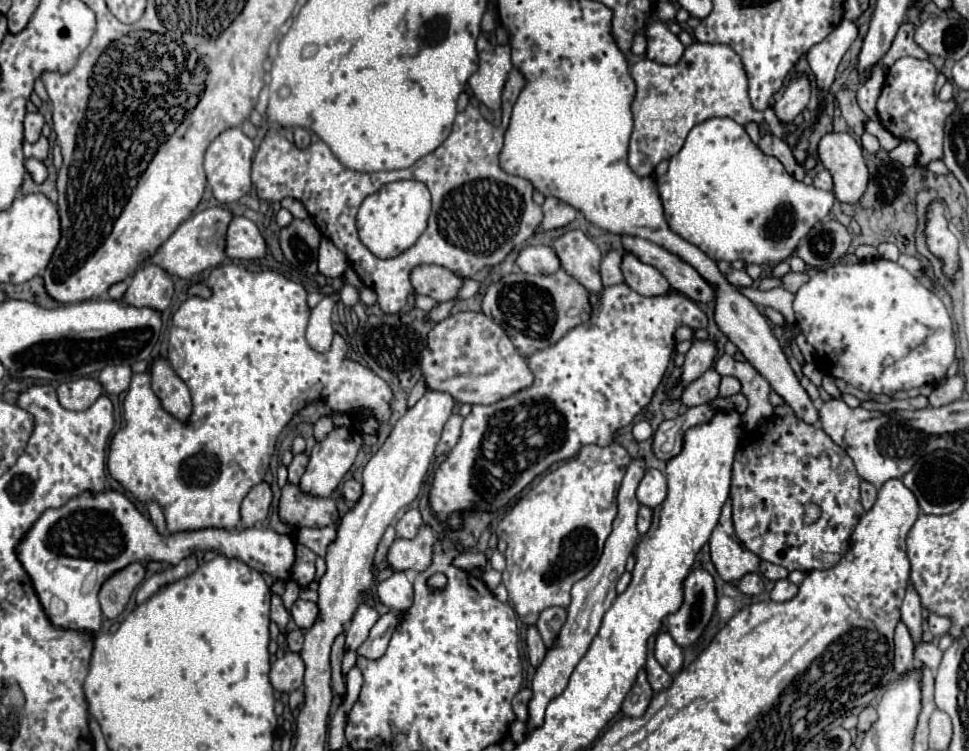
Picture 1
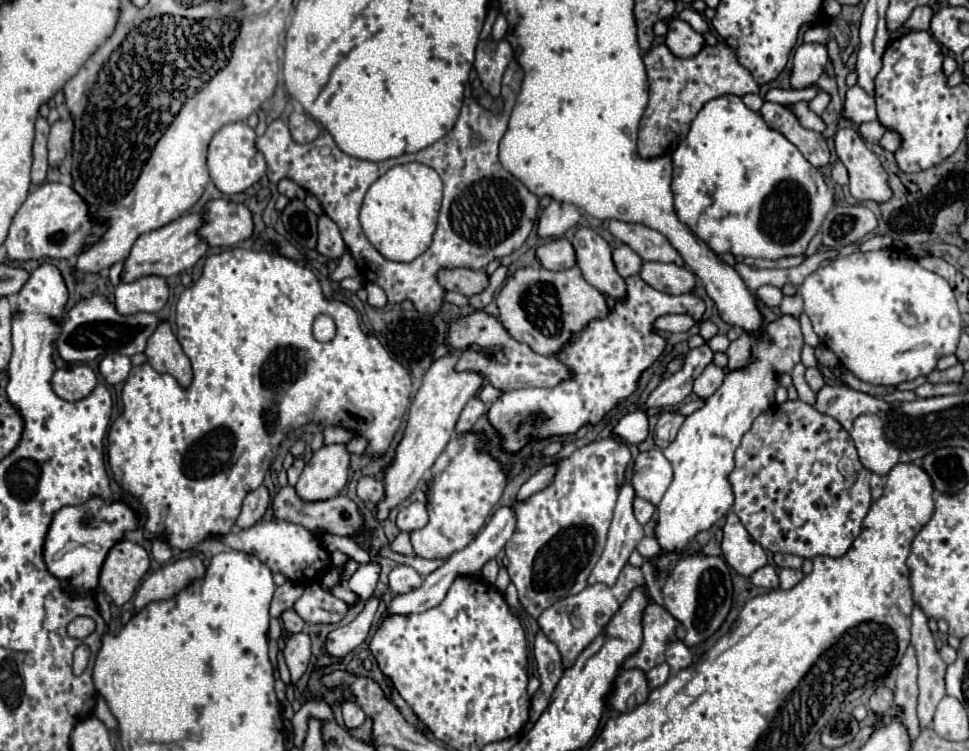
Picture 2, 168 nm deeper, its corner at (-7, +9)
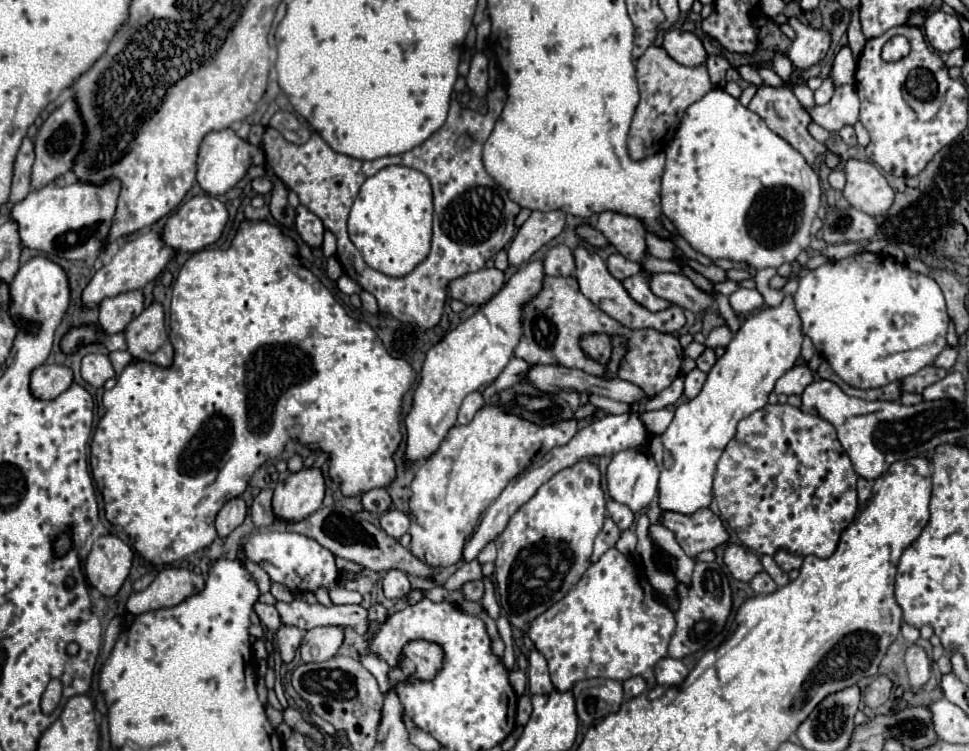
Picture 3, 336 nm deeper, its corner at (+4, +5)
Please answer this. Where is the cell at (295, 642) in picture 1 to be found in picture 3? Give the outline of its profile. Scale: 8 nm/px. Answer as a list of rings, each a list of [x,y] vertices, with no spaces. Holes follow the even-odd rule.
[[[255,602],[253,610],[257,612],[257,616],[259,616],[259,620],[261,620],[263,626],[267,626],[271,632],[277,632],[277,628],[281,626],[281,618],[277,616],[277,610],[275,610],[273,606],[269,606],[269,604],[261,604],[261,602]]]

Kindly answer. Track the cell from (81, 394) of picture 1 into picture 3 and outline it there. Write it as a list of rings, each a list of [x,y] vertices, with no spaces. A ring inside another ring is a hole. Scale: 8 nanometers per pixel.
[[[43,364],[31,372],[29,390],[39,400],[53,400],[73,384],[73,372],[67,366]]]

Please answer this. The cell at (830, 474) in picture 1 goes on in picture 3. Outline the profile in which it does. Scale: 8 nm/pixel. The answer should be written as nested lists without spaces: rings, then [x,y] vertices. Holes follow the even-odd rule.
[[[767,404],[761,410],[753,412],[751,416],[743,418],[737,424],[735,438],[727,444],[727,448],[723,450],[723,454],[721,454],[719,462],[717,462],[717,472],[715,472],[715,482],[713,482],[713,496],[715,496],[717,504],[719,504],[721,518],[731,526],[731,530],[735,530],[735,534],[739,536],[743,546],[747,546],[755,554],[759,554],[759,556],[763,556],[763,554],[775,556],[779,550],[787,550],[787,552],[793,552],[793,554],[799,554],[799,556],[813,554],[813,556],[819,556],[819,558],[829,558],[837,548],[841,532],[845,530],[845,526],[851,524],[851,520],[853,520],[853,516],[857,512],[857,506],[859,506],[857,504],[857,480],[859,480],[859,476],[853,470],[853,464],[851,464],[847,452],[843,450],[843,446],[837,440],[835,428],[827,420],[821,420],[815,414],[805,414],[799,408],[789,406],[789,404],[775,404],[775,406]]]

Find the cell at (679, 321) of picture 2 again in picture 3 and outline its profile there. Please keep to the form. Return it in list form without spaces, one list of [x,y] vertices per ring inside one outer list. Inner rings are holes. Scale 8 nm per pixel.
[[[575,248],[573,254],[575,254],[575,264],[577,264],[575,276],[577,276],[577,280],[579,280],[581,292],[583,292],[595,306],[599,306],[605,314],[609,314],[611,318],[615,318],[617,322],[621,322],[621,324],[627,326],[627,328],[655,328],[655,330],[659,330],[659,332],[669,332],[669,334],[675,334],[677,330],[683,328],[683,324],[685,324],[685,314],[683,314],[683,310],[681,310],[679,306],[669,306],[667,310],[651,312],[651,310],[643,308],[641,304],[637,304],[637,302],[627,294],[625,286],[609,274],[609,270],[607,270],[607,266],[605,266],[605,262],[601,260],[599,254],[589,252],[589,250],[585,250],[585,248]]]

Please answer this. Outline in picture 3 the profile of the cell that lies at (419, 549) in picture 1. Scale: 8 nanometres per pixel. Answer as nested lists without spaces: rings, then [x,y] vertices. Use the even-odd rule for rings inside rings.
[[[483,406],[477,416],[465,426],[453,426],[439,450],[433,452],[417,470],[411,482],[411,498],[409,498],[409,516],[411,516],[411,552],[431,564],[433,568],[447,568],[463,560],[463,546],[467,538],[475,532],[479,518],[487,506],[503,492],[503,488],[513,480],[523,468],[527,468],[539,452],[549,452],[555,446],[567,444],[577,432],[577,420],[559,420],[553,424],[533,424],[517,414],[503,412],[501,406]]]

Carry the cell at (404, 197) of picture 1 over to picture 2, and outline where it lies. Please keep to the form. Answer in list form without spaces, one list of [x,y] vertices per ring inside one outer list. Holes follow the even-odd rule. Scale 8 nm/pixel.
[[[418,162],[394,166],[368,188],[360,210],[360,224],[366,238],[384,258],[396,262],[410,262],[430,246],[432,234],[436,230],[440,202],[442,180],[436,174],[436,170]],[[412,236],[414,252],[410,250]]]

